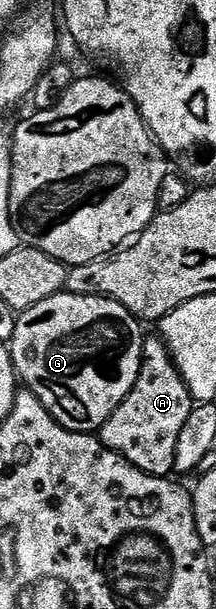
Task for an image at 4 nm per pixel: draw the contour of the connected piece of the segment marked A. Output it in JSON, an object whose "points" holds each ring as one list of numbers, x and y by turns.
{"points":[[148,335,143,341,141,374,137,374,133,390,121,406,113,410,97,435,104,446,112,448,141,471,167,478,175,472,177,437,181,435,181,426,185,426,185,418,189,418,192,407,191,392,177,370,167,343,158,335]]}

